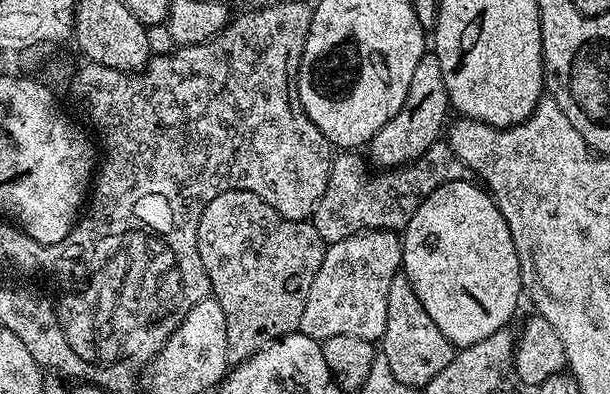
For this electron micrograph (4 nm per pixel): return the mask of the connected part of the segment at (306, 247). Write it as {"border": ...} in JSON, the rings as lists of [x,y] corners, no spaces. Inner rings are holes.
{"border":[[[224,191],[205,206],[199,217],[197,248],[209,278],[212,298],[219,301],[227,321],[227,361],[230,365],[247,362],[267,345],[300,328],[307,293],[311,293],[311,281],[315,281],[315,273],[319,273],[326,246],[312,222],[291,221],[275,213],[267,201],[250,191]]]}

